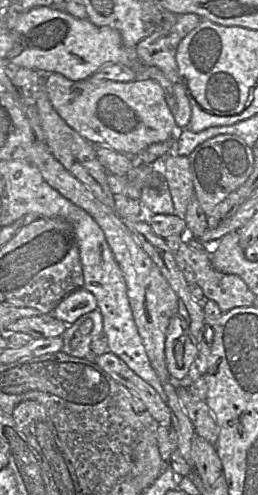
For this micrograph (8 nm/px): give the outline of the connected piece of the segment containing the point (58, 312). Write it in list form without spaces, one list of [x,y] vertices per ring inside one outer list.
[[[80,288],[63,298],[51,314],[70,326],[78,318],[94,311],[96,308],[96,297],[85,288]]]

